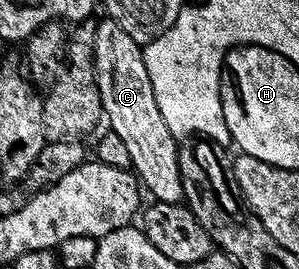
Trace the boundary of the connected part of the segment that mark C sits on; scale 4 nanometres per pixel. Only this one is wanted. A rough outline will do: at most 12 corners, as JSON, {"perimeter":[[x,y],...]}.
{"perimeter":[[95,24],[106,126],[140,184],[183,203],[179,143],[165,125],[143,47]]}

